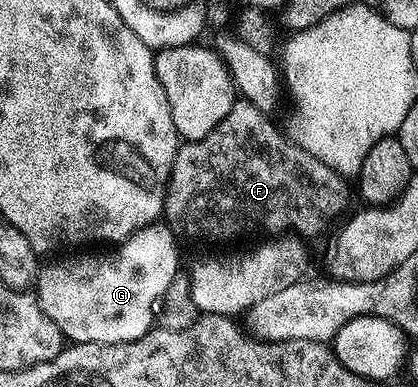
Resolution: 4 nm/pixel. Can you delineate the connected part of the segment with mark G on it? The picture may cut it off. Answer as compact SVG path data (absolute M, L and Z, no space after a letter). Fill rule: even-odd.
M163 222L140 227L134 232L137 233L129 237L128 240L126 237L126 239L112 251L116 251L112 256L79 256L83 254L75 254L72 255L75 256L72 260L59 260L56 264L44 263L42 267L40 267L39 276L33 285L34 294L39 299L39 305L43 313L62 330L64 337L66 337L68 341L74 342L75 344L128 344L151 331L153 325L156 323L157 305L162 301L164 294L169 290L173 278L180 275L181 272L181 268L179 268L179 248L175 245L177 236L176 233L172 232L170 227Z

